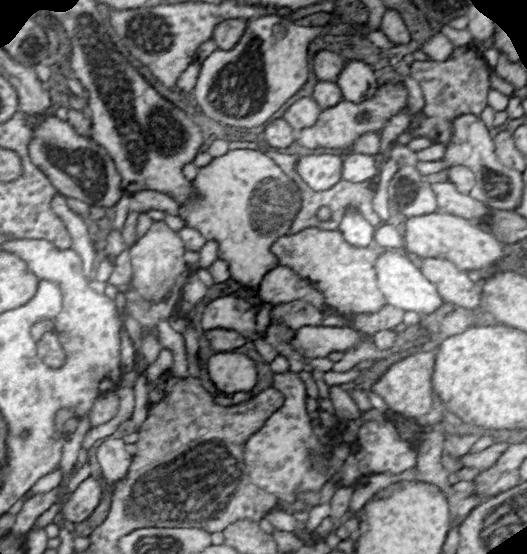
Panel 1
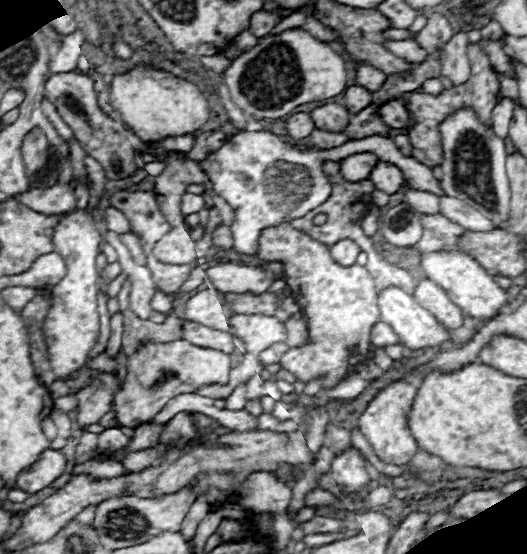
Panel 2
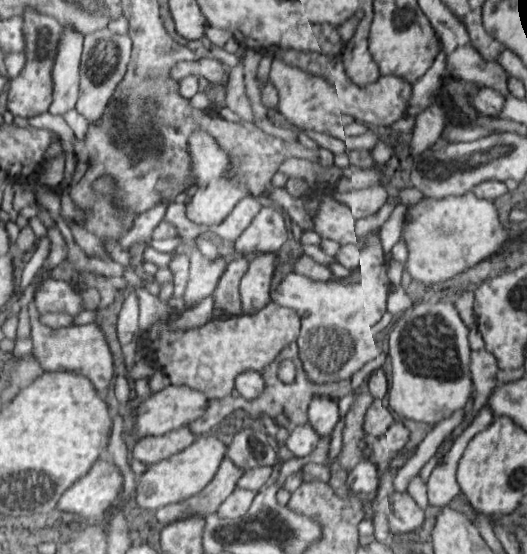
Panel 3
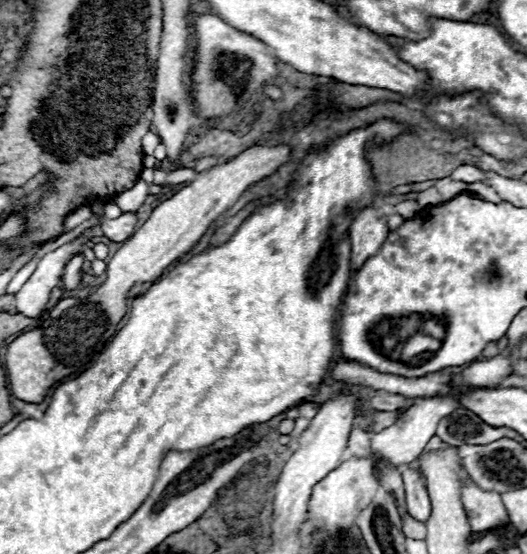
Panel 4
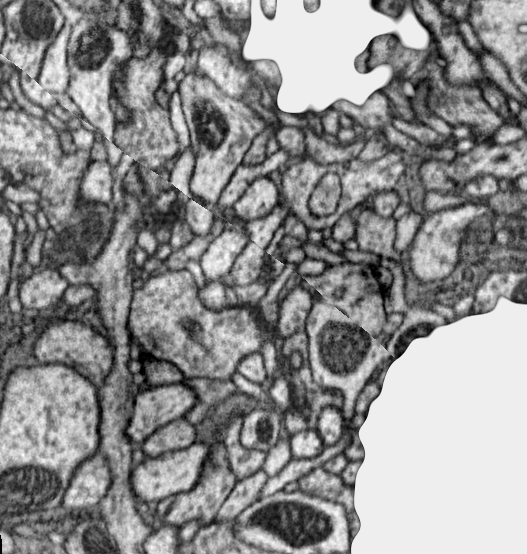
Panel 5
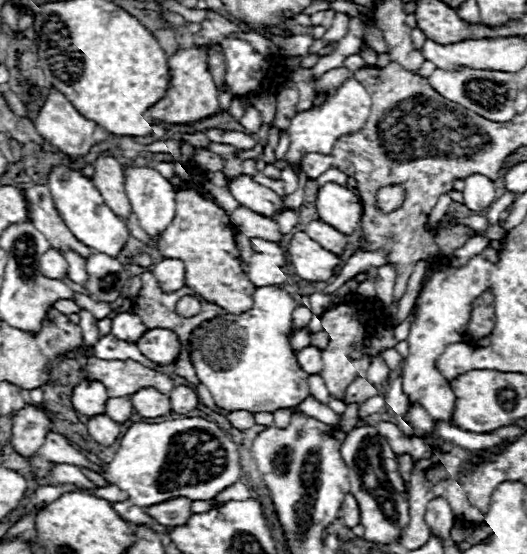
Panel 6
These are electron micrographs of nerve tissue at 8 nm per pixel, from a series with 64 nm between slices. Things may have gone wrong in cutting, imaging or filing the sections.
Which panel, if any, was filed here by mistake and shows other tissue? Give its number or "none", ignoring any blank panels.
4

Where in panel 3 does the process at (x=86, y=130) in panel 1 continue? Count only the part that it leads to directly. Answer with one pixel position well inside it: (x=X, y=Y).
(x=493, y=191)

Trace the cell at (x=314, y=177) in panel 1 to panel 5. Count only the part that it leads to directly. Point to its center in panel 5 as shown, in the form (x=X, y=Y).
(x=330, y=425)

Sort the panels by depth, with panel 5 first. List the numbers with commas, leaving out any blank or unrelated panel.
5, 2, 3, 6, 1

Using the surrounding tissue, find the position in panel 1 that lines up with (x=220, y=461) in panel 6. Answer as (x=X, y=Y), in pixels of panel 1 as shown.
(x=215, y=99)

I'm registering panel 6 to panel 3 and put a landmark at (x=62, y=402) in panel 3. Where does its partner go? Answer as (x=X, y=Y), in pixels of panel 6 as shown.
(x=138, y=70)

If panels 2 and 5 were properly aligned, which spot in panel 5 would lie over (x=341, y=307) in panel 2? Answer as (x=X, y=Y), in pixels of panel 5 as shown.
(x=205, y=347)

